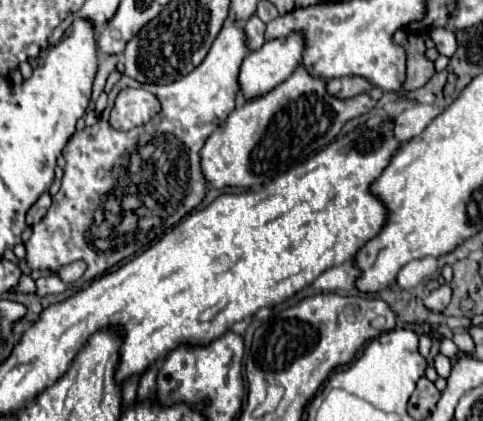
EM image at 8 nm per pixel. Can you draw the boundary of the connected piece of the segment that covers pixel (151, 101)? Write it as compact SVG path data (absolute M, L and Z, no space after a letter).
M125 88L115 98L109 124L115 130L131 130L135 126L145 126L159 112L159 108L159 100L147 90Z

